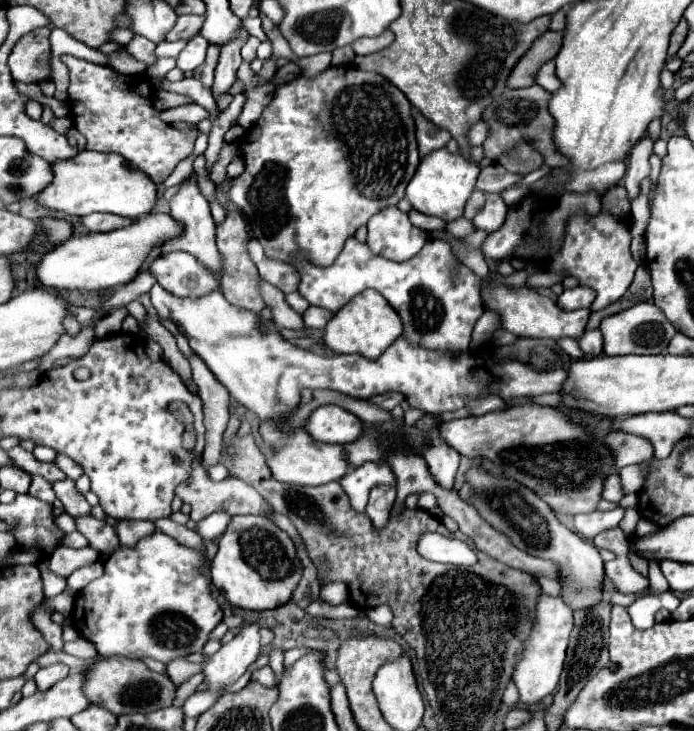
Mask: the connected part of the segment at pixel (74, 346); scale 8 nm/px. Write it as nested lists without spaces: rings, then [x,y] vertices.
[[[82,326],[82,330],[80,330],[80,334],[78,336],[70,336],[70,334],[64,334],[62,336],[62,340],[54,346],[54,350],[50,350],[42,360],[40,360],[40,366],[38,366],[38,370],[40,372],[48,372],[52,366],[50,364],[54,364],[58,358],[66,358],[66,356],[70,356],[70,358],[80,358],[80,356],[84,356],[86,352],[88,352],[88,348],[90,348],[90,340],[94,338],[94,326]]]

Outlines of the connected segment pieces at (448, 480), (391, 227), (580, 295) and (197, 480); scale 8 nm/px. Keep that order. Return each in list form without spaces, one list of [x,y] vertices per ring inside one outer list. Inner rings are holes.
[[[434,436],[434,440],[430,440],[430,444],[426,444],[426,452],[422,452],[434,480],[442,486],[442,488],[452,488],[454,486],[454,476],[458,470],[458,462],[460,462],[460,454],[454,452],[454,448],[450,448],[448,444],[442,444],[442,440],[438,440],[438,436]]]
[[[390,206],[374,214],[368,222],[368,248],[392,262],[406,262],[414,258],[426,242],[426,234],[414,228],[408,214]]]
[[[576,286],[570,290],[564,290],[558,296],[558,306],[562,310],[578,310],[578,308],[590,308],[590,304],[594,302],[596,292],[592,288],[586,286]]]
[[[198,462],[198,464],[194,464],[194,470],[192,470],[194,474],[184,482],[184,484],[180,484],[178,488],[176,488],[176,496],[182,500],[182,502],[188,502],[190,506],[192,506],[192,512],[190,512],[190,518],[194,520],[194,522],[200,522],[200,520],[204,520],[206,516],[210,516],[212,512],[218,512],[218,510],[224,510],[224,512],[228,512],[228,514],[264,514],[264,516],[268,516],[268,512],[272,510],[268,504],[266,504],[266,500],[252,488],[252,486],[248,486],[246,482],[242,482],[242,480],[238,480],[238,478],[234,478],[232,476],[232,480],[228,480],[228,478],[224,478],[222,482],[212,482],[210,480],[210,476],[208,476],[208,472],[204,470],[204,466]]]

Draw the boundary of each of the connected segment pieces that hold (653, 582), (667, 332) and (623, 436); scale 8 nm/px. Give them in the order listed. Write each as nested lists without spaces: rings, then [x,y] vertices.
[[[648,560],[648,566],[650,566],[648,580],[650,580],[650,588],[652,588],[652,592],[656,594],[656,592],[664,592],[664,590],[668,590],[668,582],[666,582],[666,578],[662,576],[660,566],[654,564],[654,560]]]
[[[652,302],[634,304],[628,310],[622,310],[614,316],[602,320],[600,330],[604,334],[604,354],[664,354],[668,342],[676,334],[676,328],[666,320],[662,310]]]
[[[612,430],[604,438],[604,442],[614,454],[616,470],[620,470],[628,464],[634,464],[634,462],[646,462],[654,456],[654,448],[652,448],[650,440],[636,436],[636,434],[630,434],[630,432]]]

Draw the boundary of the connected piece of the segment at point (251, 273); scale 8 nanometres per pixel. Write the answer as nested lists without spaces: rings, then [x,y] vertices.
[[[230,212],[224,224],[218,224],[216,230],[216,240],[218,240],[218,250],[222,256],[222,294],[226,296],[226,300],[234,306],[246,308],[246,310],[254,310],[260,312],[266,304],[258,292],[258,270],[254,266],[254,262],[250,260],[248,252],[246,252],[246,242],[248,242],[248,228],[246,228],[246,220],[240,212]]]

